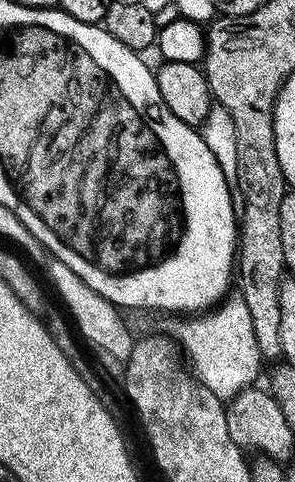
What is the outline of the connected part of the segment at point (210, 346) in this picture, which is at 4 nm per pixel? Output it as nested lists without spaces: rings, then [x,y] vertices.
[[[231,294],[213,309],[187,319],[190,319],[187,323],[179,325],[176,339],[185,358],[186,355],[190,358],[198,382],[216,393],[219,399],[229,401],[257,380],[254,378],[264,366],[264,360],[256,345],[256,333],[252,333],[248,305],[244,305],[241,294]]]

